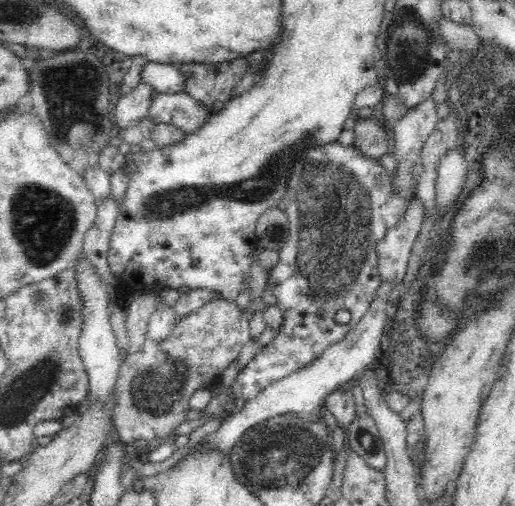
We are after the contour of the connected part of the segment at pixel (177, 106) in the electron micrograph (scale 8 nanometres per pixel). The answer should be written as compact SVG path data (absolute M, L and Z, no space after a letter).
M153 92L148 117L155 122L173 124L189 133L199 129L209 118L211 112L203 108L188 93Z

